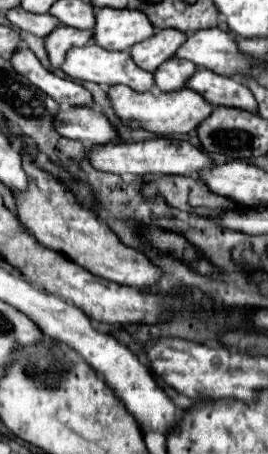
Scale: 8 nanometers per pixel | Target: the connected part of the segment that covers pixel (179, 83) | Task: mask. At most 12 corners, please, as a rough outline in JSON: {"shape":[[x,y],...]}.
{"shape":[[170,57],[154,71],[162,91],[182,89],[194,63]]}

